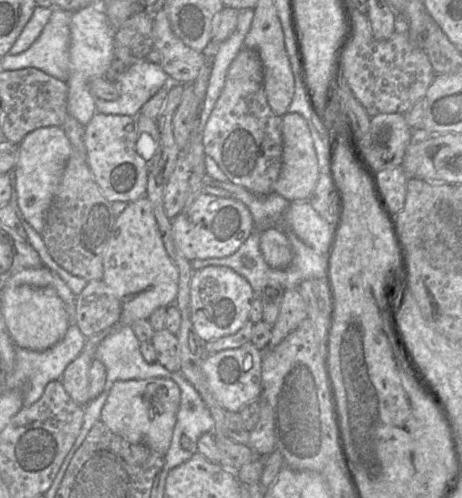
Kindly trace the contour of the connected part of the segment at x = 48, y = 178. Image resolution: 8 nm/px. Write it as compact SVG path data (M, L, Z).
M61 126L38 128L28 133L18 147L14 167L17 201L24 218L38 233L44 230L48 209L70 154L71 144Z

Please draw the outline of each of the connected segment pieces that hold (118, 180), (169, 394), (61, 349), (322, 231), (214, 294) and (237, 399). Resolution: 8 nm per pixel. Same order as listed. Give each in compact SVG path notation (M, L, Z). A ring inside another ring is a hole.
M96 113L85 126L87 162L101 193L109 202L133 202L146 197L148 169L137 152L136 118L128 115Z
M169 378L116 381L101 411L102 422L115 434L132 444L143 444L166 455L181 404L178 384Z
M70 324L64 337L47 350L34 351L16 346L15 367L6 374L6 390L22 391L24 406L30 406L42 396L50 381L61 379L66 367L84 348L86 339L76 324Z
M308 201L291 202L279 223L323 256L334 241L335 225L321 218Z
M207 266L194 271L190 280L190 318L203 342L234 334L248 321L252 301L255 299L249 282L231 268Z
M251 342L239 348L225 349L214 354L206 354L202 368L208 384L217 401L231 412L239 412L248 403L260 399L262 382L263 351L257 349ZM247 354L253 358L252 368L244 369L244 359Z

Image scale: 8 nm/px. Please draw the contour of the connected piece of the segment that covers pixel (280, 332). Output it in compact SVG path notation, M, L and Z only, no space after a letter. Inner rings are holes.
M298 289L284 290L279 315L272 327L267 348L273 348L281 343L305 318L306 305Z

